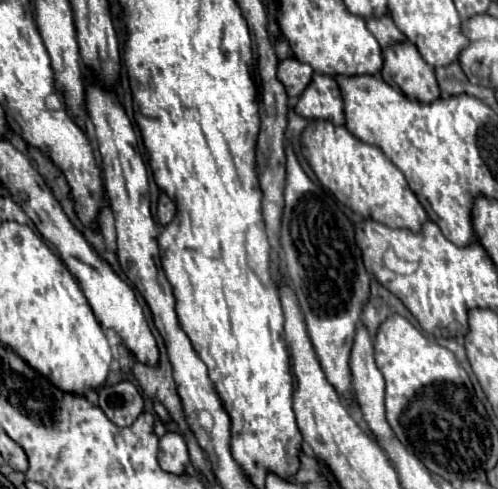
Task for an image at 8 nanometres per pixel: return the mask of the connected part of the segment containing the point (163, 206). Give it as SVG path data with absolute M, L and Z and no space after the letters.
M161 192L159 202L157 202L157 218L159 218L159 222L165 226L165 224L169 224L173 220L173 216L175 216L175 204L169 200L169 196L165 192Z

